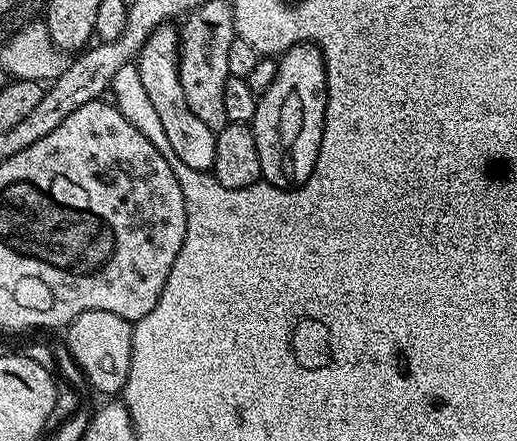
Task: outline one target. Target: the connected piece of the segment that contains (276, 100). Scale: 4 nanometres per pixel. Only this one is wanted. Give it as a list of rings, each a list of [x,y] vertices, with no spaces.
[[[299,42],[289,47],[283,51],[278,63],[277,76],[266,92],[258,95],[257,112],[249,125],[257,140],[257,156],[261,156],[262,181],[282,190],[290,190],[304,186],[317,164],[323,121],[327,115],[327,69],[323,53],[314,42]]]

